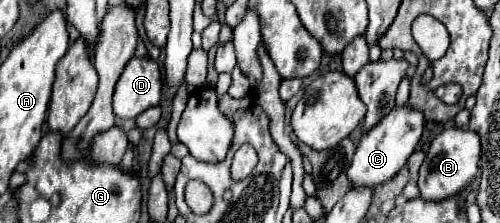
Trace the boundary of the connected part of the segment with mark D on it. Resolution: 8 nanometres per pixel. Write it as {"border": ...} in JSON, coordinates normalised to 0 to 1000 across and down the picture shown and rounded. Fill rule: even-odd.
{"border":[[[296,251],[266,256],[234,359],[226,502],[234,529],[274,529],[286,493],[314,475],[326,430],[324,314]]]}

